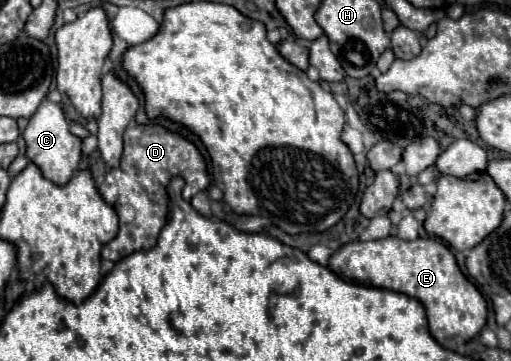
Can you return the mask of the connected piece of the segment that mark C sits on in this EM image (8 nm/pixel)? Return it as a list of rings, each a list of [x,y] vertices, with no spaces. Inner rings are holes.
[[[44,101],[38,111],[30,117],[28,127],[22,133],[22,139],[26,141],[26,157],[40,169],[40,173],[50,179],[56,185],[66,185],[76,171],[80,163],[80,151],[82,151],[82,141],[74,137],[68,129],[68,119],[58,103]]]

